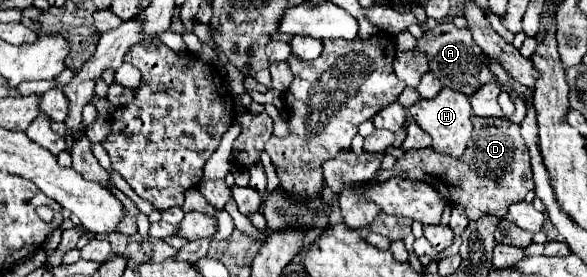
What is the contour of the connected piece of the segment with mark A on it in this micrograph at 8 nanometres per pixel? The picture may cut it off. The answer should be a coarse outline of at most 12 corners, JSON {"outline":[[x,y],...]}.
{"outline":[[440,23],[414,51],[464,95],[496,83],[468,29]]}

